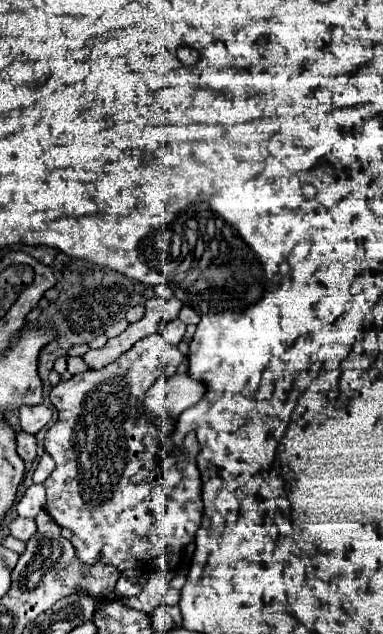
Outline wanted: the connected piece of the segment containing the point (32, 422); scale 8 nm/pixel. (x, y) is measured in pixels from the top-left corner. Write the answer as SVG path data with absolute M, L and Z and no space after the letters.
M46 405L20 407L20 425L26 433L38 433L52 419L52 411Z

